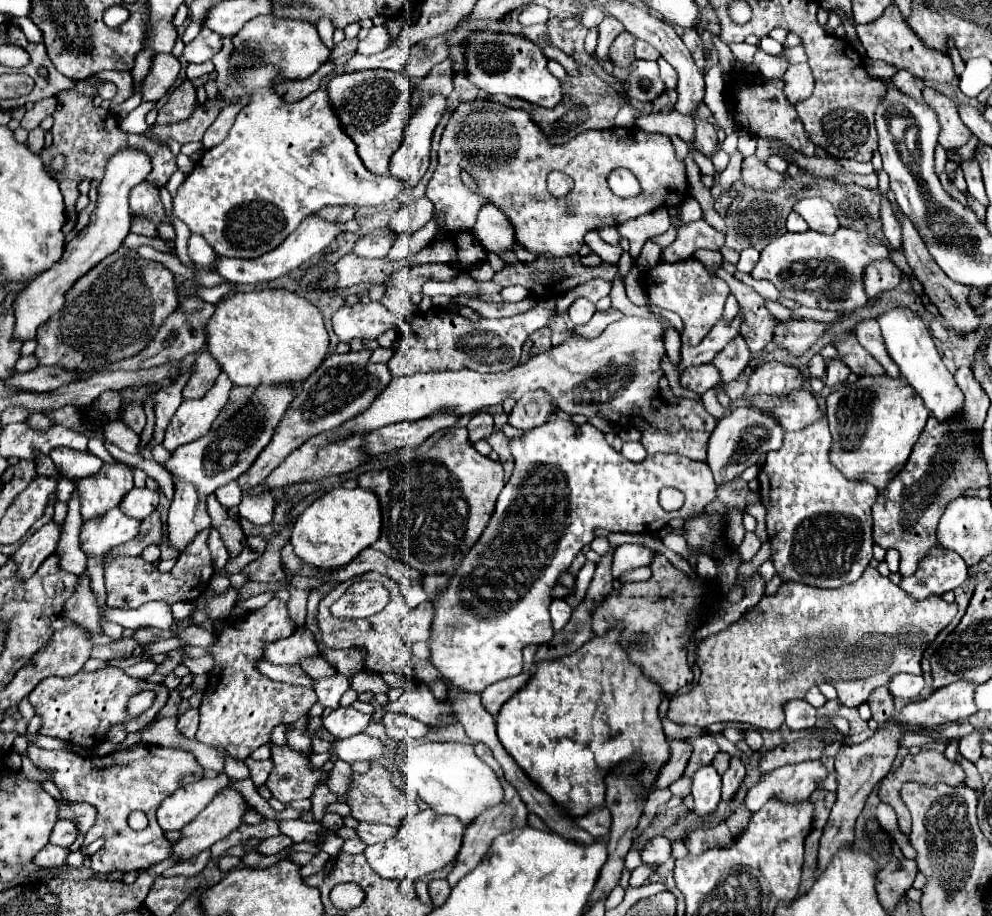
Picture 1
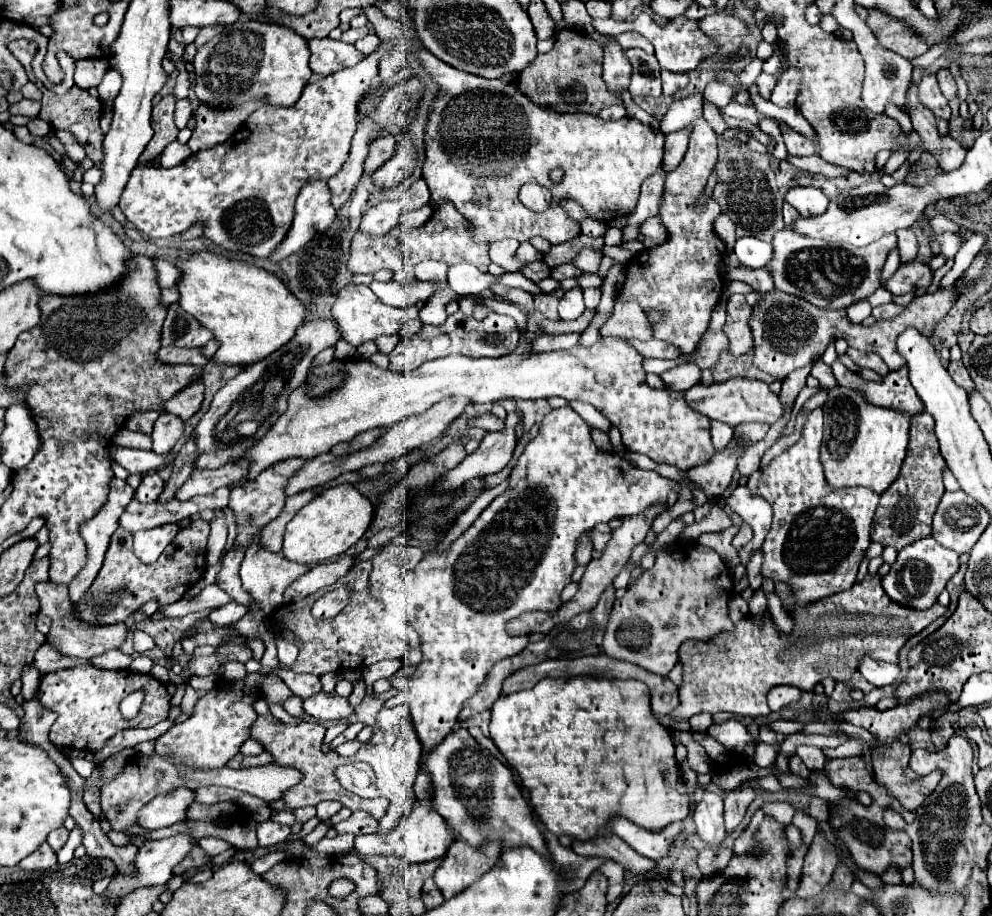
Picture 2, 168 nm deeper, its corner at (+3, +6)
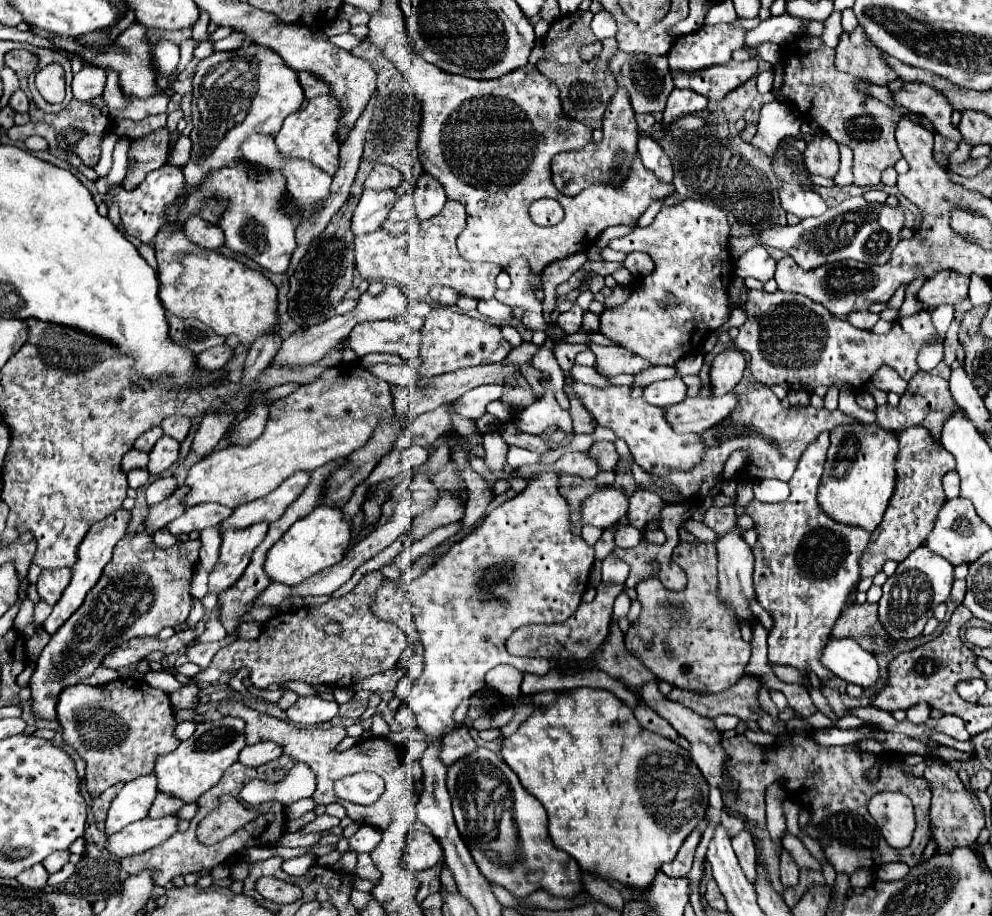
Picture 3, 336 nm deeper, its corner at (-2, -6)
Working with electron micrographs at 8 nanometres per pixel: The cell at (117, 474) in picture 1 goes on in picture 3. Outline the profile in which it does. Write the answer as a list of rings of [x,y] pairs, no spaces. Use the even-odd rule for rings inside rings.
[[[118,509],[116,513],[112,513],[112,515],[108,515],[108,517],[104,517],[102,521],[96,521],[90,529],[88,529],[88,533],[84,535],[84,539],[82,539],[82,543],[78,545],[78,561],[72,565],[72,579],[70,579],[70,583],[68,583],[68,587],[64,589],[64,593],[62,593],[62,597],[58,599],[58,603],[54,605],[54,611],[48,615],[48,619],[44,621],[44,631],[46,633],[54,633],[54,631],[58,631],[58,627],[80,607],[80,603],[84,601],[84,595],[96,585],[96,579],[102,575],[102,569],[104,569],[104,565],[110,561],[110,557],[112,557],[112,549],[114,549],[114,545],[124,537],[124,531],[126,531],[126,525],[128,525],[128,519],[130,519],[130,511],[124,511],[124,509]]]

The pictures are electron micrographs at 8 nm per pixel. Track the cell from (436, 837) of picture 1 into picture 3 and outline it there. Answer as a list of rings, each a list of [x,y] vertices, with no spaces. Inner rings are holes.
[[[412,829],[406,837],[406,849],[402,861],[410,871],[430,869],[438,861],[442,861],[442,847],[432,833]]]

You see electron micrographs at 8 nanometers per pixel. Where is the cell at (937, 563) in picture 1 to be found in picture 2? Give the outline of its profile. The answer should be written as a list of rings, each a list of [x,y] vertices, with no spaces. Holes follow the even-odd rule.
[[[923,537],[899,551],[897,561],[891,565],[891,571],[883,577],[883,589],[891,599],[895,599],[901,605],[913,609],[927,609],[937,601],[939,593],[945,589],[947,581],[957,573],[957,569],[959,553],[943,547],[933,537]]]

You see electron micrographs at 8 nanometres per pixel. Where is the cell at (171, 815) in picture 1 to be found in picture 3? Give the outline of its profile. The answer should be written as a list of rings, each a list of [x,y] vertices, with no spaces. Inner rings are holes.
[[[174,815],[160,819],[140,819],[126,825],[122,831],[110,835],[106,839],[106,849],[116,857],[128,857],[144,853],[160,843],[164,843],[176,831],[178,819]]]

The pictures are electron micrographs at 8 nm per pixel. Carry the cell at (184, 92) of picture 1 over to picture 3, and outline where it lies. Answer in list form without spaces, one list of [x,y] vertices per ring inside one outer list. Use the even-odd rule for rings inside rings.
[[[166,127],[150,133],[150,135],[144,137],[144,139],[132,141],[130,151],[128,151],[128,159],[134,161],[134,163],[132,163],[132,167],[128,165],[126,177],[124,177],[124,181],[122,181],[122,187],[124,187],[126,191],[130,191],[130,189],[134,189],[136,185],[140,185],[140,181],[144,181],[144,177],[146,177],[150,171],[160,169],[160,167],[166,163],[168,141],[170,141],[170,137],[168,137]]]

